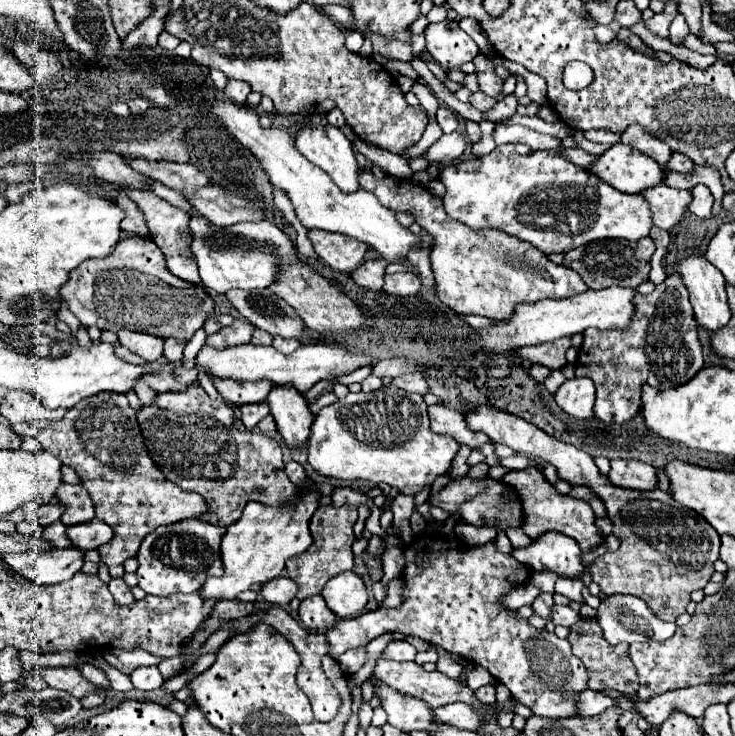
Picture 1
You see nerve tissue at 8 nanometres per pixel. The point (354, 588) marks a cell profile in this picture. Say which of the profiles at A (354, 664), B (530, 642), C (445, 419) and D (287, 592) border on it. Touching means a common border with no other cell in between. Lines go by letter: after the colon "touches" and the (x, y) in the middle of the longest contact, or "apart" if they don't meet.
A: apart
B: touches (353, 617)
C: apart
D: apart

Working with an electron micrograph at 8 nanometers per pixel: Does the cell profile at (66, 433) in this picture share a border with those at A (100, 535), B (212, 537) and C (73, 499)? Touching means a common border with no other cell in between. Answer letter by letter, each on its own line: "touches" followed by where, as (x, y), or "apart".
A: touches (110, 527)
B: touches (164, 525)
C: touches (90, 499)

